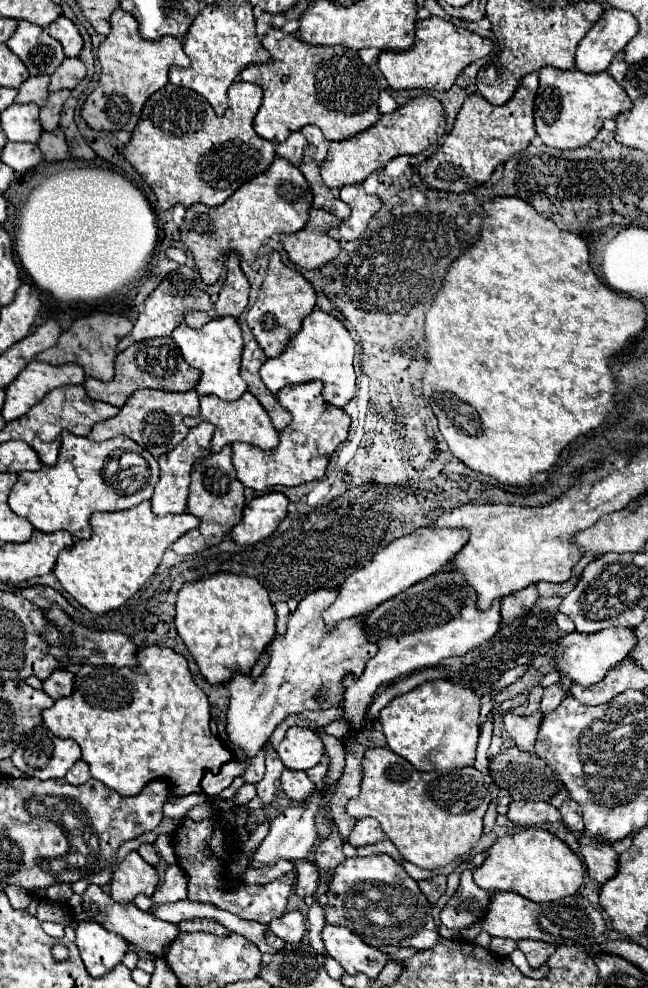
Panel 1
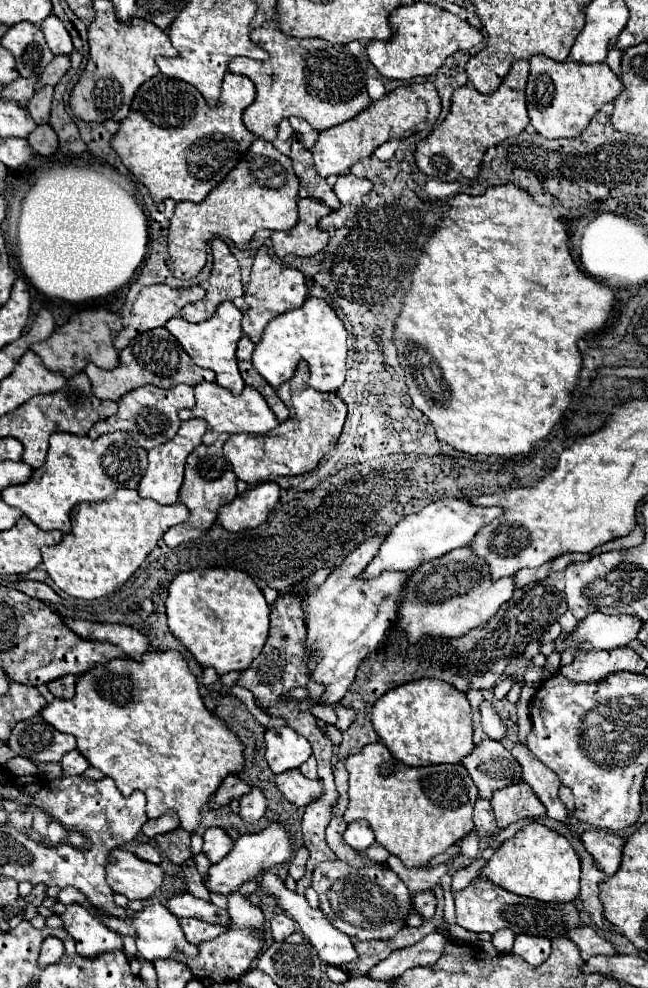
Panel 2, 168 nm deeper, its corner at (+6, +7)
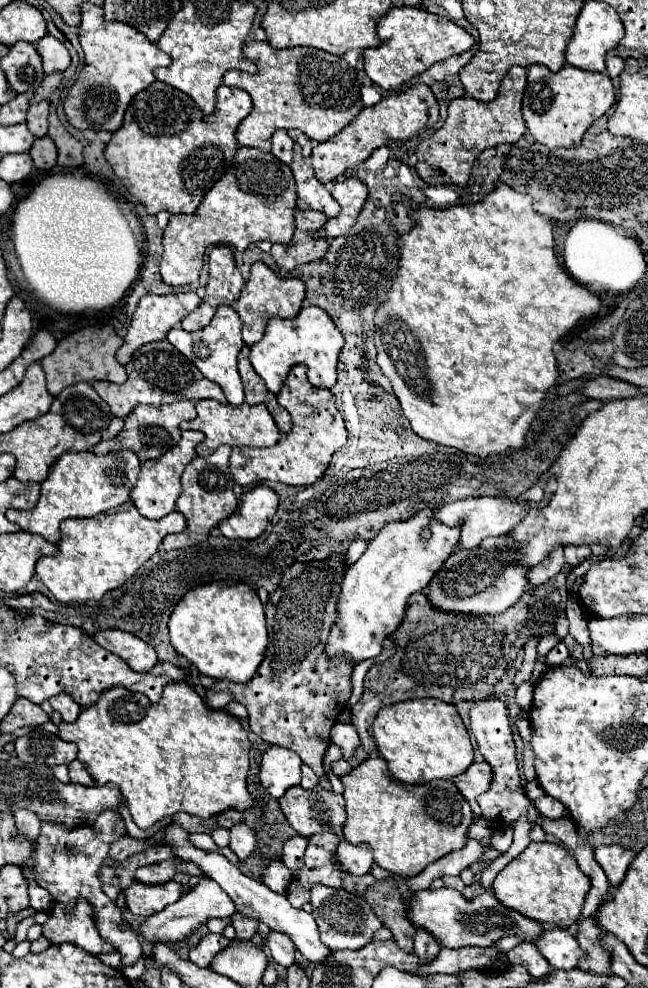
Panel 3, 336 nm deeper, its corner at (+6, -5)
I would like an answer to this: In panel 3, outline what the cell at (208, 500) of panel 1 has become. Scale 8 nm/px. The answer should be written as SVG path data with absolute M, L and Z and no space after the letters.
M220 445L212 455L208 457L194 457L184 475L182 475L182 493L176 501L178 511L186 517L186 529L178 535L168 535L162 545L166 551L170 549L184 549L190 545L196 545L200 541L206 541L210 529L214 529L222 519L230 517L230 513L234 513L238 499L232 493L234 487L234 479L230 475L228 469L228 459L230 459L230 445Z

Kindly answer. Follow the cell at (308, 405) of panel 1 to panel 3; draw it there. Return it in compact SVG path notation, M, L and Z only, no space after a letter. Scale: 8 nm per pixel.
M294 365L276 395L278 403L292 415L292 431L272 447L232 447L230 473L240 485L258 485L264 481L278 481L284 485L306 487L318 481L332 457L346 443L346 427L342 415L334 405L330 389L310 385L304 365Z

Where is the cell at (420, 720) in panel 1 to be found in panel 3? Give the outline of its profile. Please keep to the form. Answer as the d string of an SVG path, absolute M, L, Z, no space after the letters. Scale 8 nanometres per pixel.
M412 699L412 701L404 701L398 705L386 707L374 719L372 733L374 733L380 755L388 761L390 773L402 783L420 785L420 783L428 783L432 779L452 779L456 775L462 775L474 761L470 735L464 727L456 707L450 703L442 703L440 699Z

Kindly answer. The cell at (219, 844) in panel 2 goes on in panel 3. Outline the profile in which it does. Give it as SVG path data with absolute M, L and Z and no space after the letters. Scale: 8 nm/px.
M166 859L160 863L152 863L146 867L140 867L136 871L136 881L144 883L144 885L162 885L168 883L176 873L186 873L188 875L202 875L200 869L194 863L182 863L178 859Z

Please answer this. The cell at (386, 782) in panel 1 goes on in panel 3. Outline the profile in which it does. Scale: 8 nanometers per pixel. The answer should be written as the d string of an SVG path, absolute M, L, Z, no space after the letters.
M370 757L340 779L344 783L344 801L348 821L344 837L352 845L368 843L374 851L374 861L382 869L414 877L426 865L450 851L462 849L468 837L466 831L474 821L466 799L458 795L452 781L436 781L426 785L406 785L392 777L388 763L382 757Z

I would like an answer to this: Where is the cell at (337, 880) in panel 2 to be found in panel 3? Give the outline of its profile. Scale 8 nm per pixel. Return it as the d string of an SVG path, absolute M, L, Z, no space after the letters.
M314 885L310 905L312 905L312 917L320 931L320 941L332 951L360 949L366 943L370 943L374 931L382 927L382 923L374 917L374 913L370 913L370 907L366 905L366 901L362 901L360 897L354 897L352 893L344 889L330 889L324 885Z

